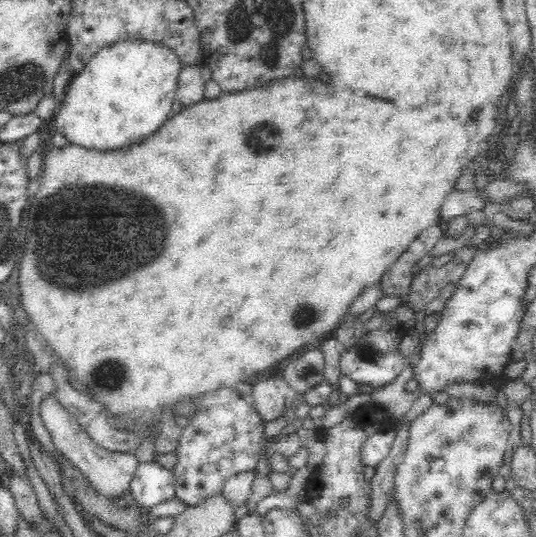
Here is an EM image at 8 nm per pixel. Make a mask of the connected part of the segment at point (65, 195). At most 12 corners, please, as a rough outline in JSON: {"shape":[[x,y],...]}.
{"shape":[[286,76],[49,145],[20,303],[111,416],[333,334],[496,131]]}

